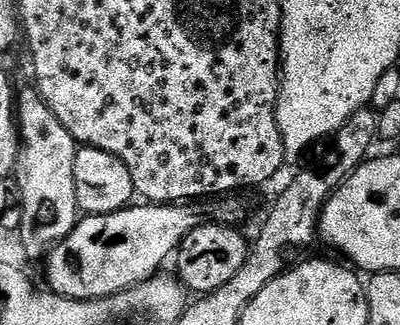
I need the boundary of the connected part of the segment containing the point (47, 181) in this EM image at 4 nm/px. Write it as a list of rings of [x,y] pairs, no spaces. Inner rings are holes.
[[[37,90],[17,92],[16,118],[20,136],[16,178],[20,185],[20,197],[24,197],[21,244],[27,249],[28,260],[42,261],[57,243],[72,233],[80,218],[76,201],[76,177],[72,173],[80,145],[72,133],[60,125],[56,113],[48,109]]]

